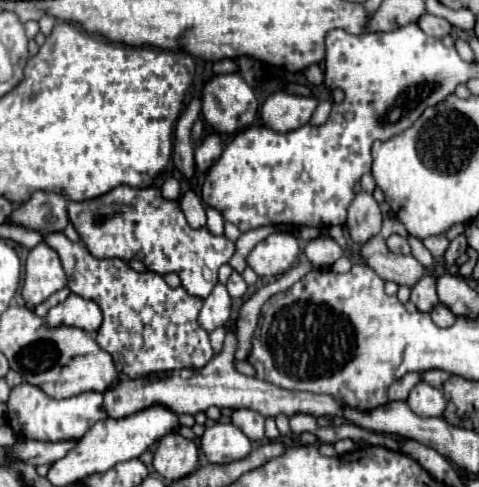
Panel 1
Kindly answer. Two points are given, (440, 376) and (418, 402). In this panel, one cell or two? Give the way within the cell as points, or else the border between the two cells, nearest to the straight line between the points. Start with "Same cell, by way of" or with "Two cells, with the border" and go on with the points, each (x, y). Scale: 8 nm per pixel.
Two cells, with the border (421, 380), (426, 381), (426, 383), (429, 383), (430, 385), (432, 385), (432, 387), (437, 387), (438, 389), (441, 389)

